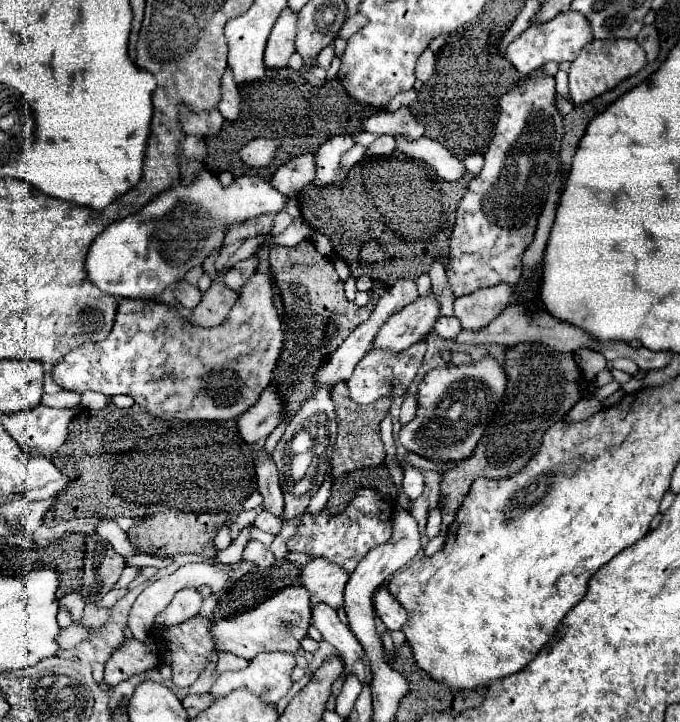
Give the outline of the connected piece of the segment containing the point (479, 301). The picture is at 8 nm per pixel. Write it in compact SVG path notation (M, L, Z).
M500 283L488 289L478 289L476 295L458 297L454 301L454 315L460 319L462 329L482 329L494 317L498 317L512 301L512 289L508 283Z

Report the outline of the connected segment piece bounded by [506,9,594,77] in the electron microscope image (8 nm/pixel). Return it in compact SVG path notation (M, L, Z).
M562 11L558 13L552 21L546 21L542 25L532 25L528 27L518 39L514 39L508 49L506 49L506 57L514 63L514 67L518 69L518 73L522 77L534 73L536 69L540 69L544 63L548 61L556 61L556 63L562 63L562 61L574 61L578 57L578 53L582 51L582 47L586 43L590 43L594 37L592 37L592 31L590 31L590 25L586 23L586 17L582 17L582 13L578 11Z

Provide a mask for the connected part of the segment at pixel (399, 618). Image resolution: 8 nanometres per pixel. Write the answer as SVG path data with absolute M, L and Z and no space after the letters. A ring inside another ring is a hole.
M388 583L380 585L380 589L374 591L372 601L374 601L374 611L382 619L386 629L390 629L390 631L402 629L408 613L406 613L406 609L402 609L402 605L396 601L396 597L392 597L392 593L388 591Z

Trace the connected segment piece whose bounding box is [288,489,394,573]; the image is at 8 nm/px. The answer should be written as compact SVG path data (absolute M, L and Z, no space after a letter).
M362 489L350 501L350 505L346 507L344 513L330 515L326 509L320 511L316 517L312 517L310 513L304 513L296 535L288 541L288 547L294 553L312 555L312 541L316 541L316 545L314 545L316 555L320 555L320 557L328 559L330 563L336 563L342 569L346 569L348 573L352 573L356 563L370 549L374 549L378 545L384 545L390 539L390 535L392 535L392 527L390 527L392 513L394 513L394 507L390 505L390 501L382 499L372 489Z

